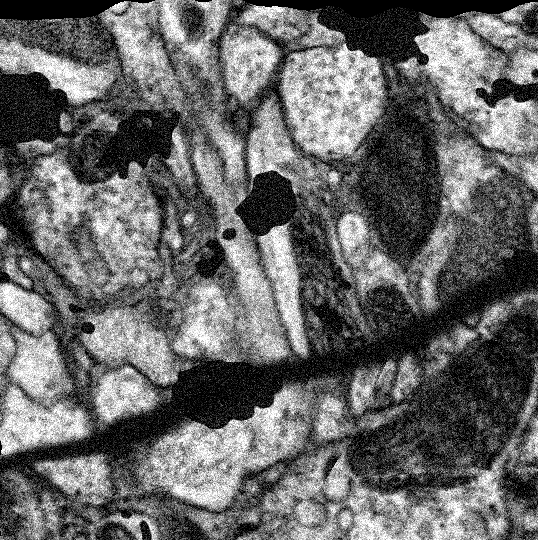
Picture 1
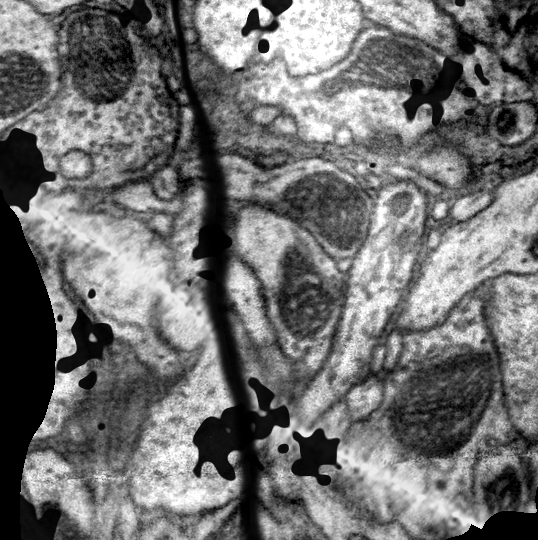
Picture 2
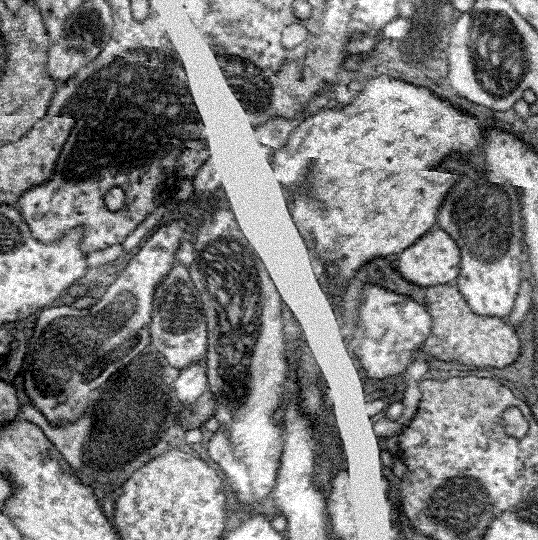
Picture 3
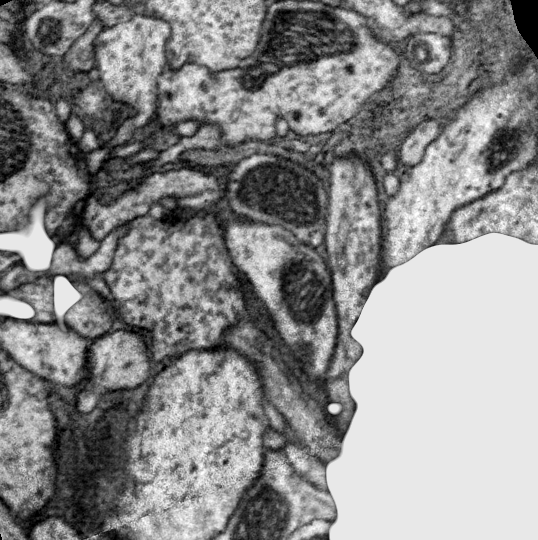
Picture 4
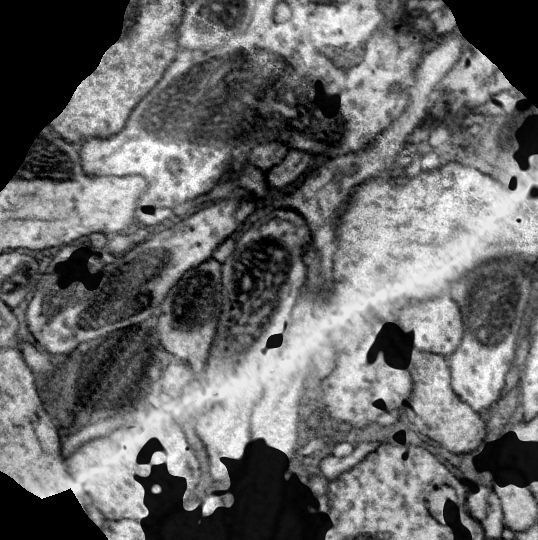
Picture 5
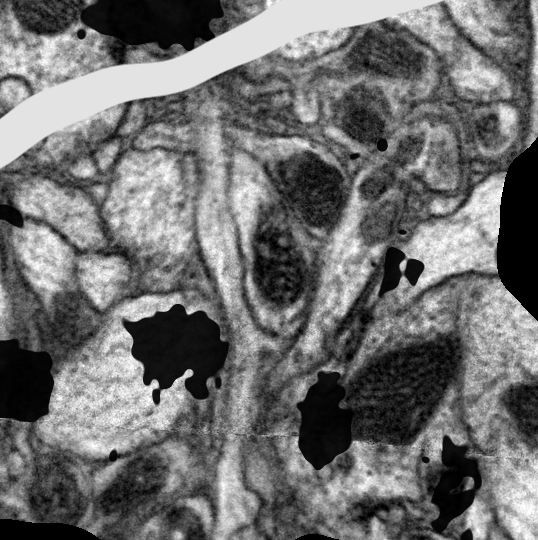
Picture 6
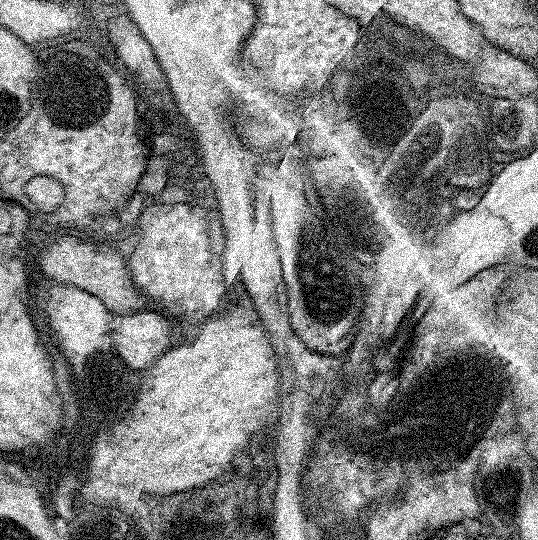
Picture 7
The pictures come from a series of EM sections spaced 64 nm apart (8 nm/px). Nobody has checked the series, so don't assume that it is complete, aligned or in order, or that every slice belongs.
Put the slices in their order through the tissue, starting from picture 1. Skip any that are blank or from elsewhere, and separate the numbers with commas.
1, 3, 5, 7, 6, 2, 4

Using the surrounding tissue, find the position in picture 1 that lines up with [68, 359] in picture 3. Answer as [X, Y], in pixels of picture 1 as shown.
[482, 235]

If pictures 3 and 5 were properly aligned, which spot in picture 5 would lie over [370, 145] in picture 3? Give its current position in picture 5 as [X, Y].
[423, 220]

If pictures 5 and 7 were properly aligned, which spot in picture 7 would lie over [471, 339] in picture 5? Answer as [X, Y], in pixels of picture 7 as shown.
[109, 348]

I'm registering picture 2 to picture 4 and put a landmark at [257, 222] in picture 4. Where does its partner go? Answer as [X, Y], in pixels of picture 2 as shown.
[282, 228]

